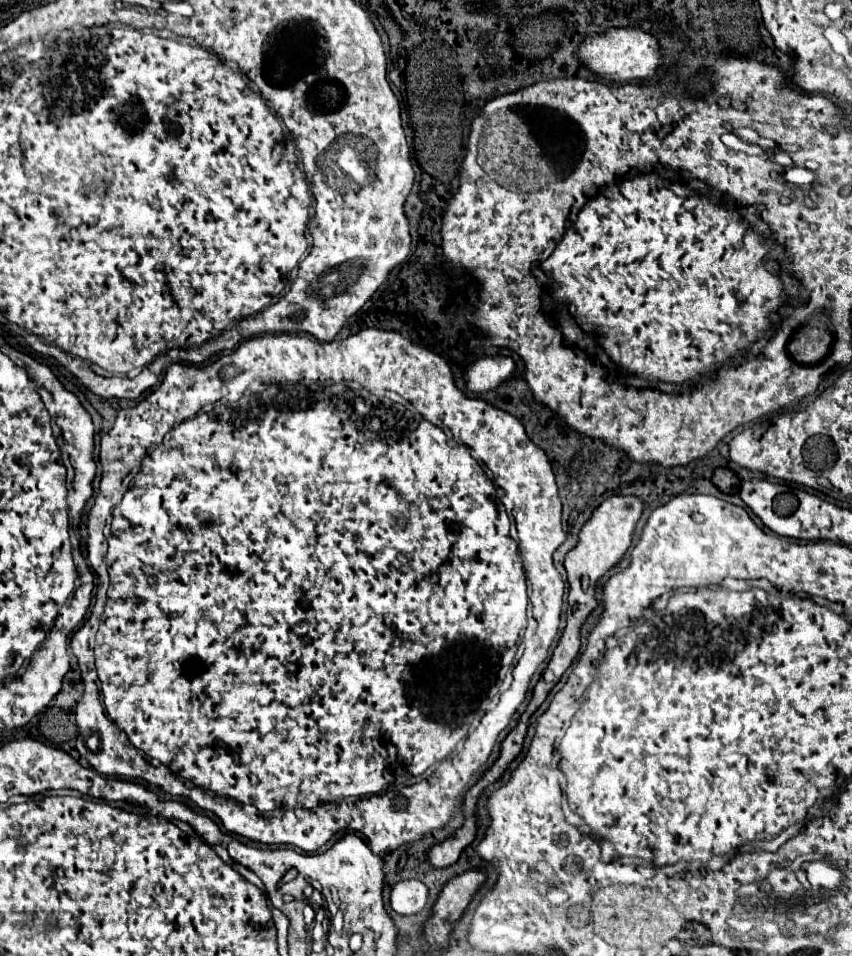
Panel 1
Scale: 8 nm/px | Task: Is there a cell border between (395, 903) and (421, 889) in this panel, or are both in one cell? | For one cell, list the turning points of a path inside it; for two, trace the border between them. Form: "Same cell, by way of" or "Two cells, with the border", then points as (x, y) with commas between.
Same cell, by way of (409, 893)

